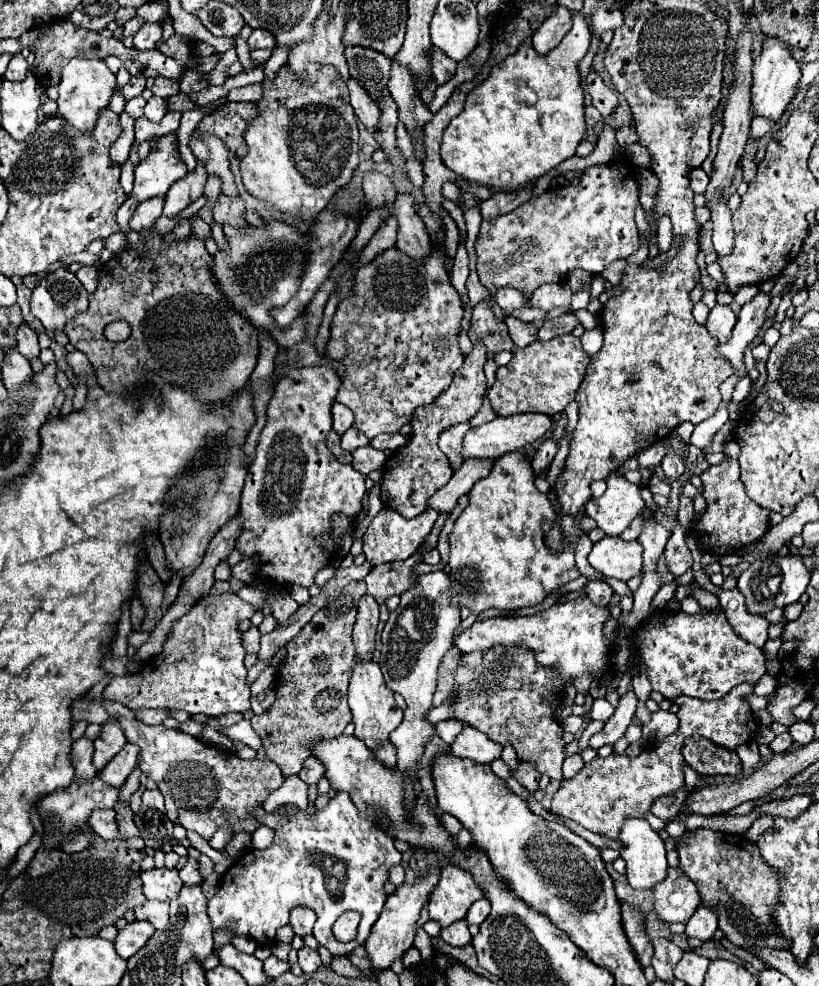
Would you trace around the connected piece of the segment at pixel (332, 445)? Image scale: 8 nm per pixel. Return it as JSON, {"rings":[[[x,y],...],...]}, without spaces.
{"rings":[[[336,431],[328,433],[328,449],[336,455],[336,459],[342,459],[342,463],[352,463],[352,455],[340,447],[340,435]]]}

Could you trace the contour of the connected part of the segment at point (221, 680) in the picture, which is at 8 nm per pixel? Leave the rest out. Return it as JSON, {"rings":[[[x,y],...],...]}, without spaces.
{"rings":[[[223,593],[218,597],[203,597],[192,607],[190,613],[186,613],[178,623],[174,623],[160,655],[156,655],[138,673],[114,677],[106,685],[102,697],[108,701],[118,701],[132,711],[160,707],[160,709],[182,709],[190,715],[202,713],[208,717],[220,717],[220,715],[232,713],[232,711],[236,711],[236,713],[248,711],[250,709],[250,687],[246,685],[248,671],[244,667],[246,649],[242,647],[242,633],[238,629],[238,623],[242,619],[250,619],[254,613],[256,613],[256,609],[234,593]]]}

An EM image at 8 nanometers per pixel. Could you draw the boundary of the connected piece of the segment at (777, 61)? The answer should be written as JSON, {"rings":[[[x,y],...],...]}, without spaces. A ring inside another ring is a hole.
{"rings":[[[766,37],[762,43],[762,53],[754,57],[754,83],[752,83],[752,111],[760,117],[778,121],[788,103],[794,97],[796,83],[800,81],[800,63],[792,57],[790,49],[784,41],[778,41],[774,37]]]}

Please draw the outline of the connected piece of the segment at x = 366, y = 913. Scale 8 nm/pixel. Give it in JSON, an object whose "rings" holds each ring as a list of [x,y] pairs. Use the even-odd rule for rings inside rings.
{"rings":[[[336,793],[322,811],[278,807],[274,813],[282,813],[288,819],[276,829],[274,843],[268,849],[262,851],[254,849],[244,857],[236,859],[234,865],[222,875],[218,893],[208,901],[208,917],[212,929],[214,931],[226,929],[232,933],[232,937],[248,937],[256,941],[256,945],[260,947],[270,947],[276,943],[276,929],[288,923],[290,909],[296,905],[308,905],[318,915],[314,925],[316,941],[324,945],[332,955],[350,955],[356,947],[360,947],[368,939],[370,929],[380,917],[382,905],[388,897],[384,891],[384,885],[388,883],[388,871],[390,867],[402,861],[400,851],[396,851],[394,847],[394,839],[384,829],[380,829],[372,819],[360,817],[358,809],[354,807],[352,799],[346,793]],[[348,909],[358,911],[362,919],[358,925],[356,939],[340,943],[332,933],[332,925]]]}

